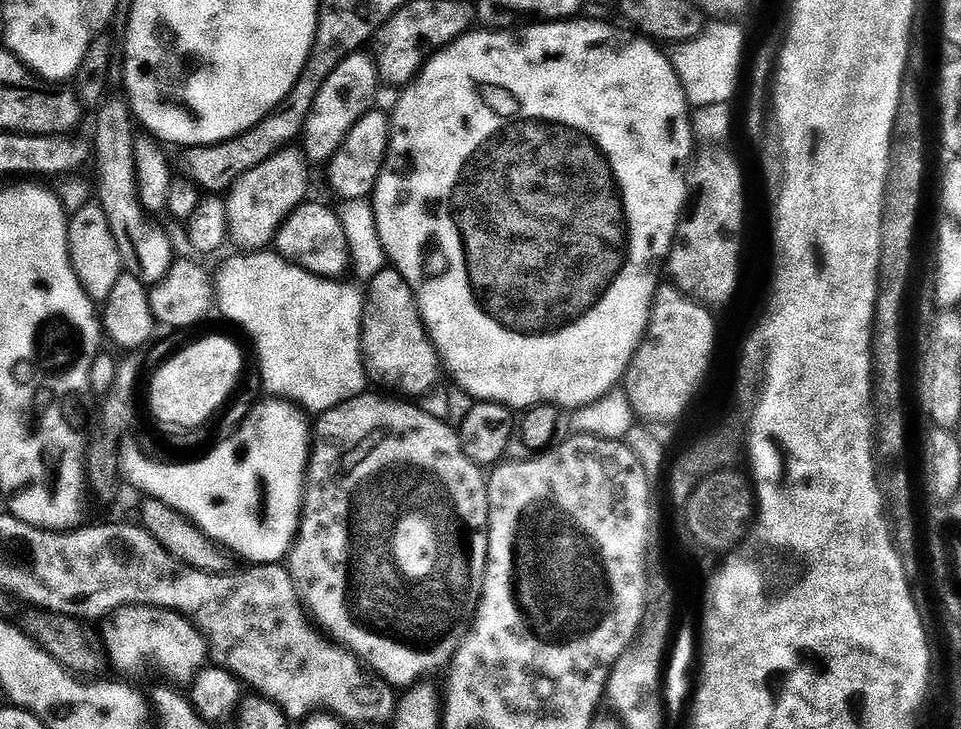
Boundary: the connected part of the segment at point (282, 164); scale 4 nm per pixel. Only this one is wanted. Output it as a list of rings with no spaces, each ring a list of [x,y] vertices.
[[[296,146],[284,147],[277,151],[270,159],[262,164],[250,169],[248,172],[239,175],[234,181],[224,203],[226,207],[225,223],[227,227],[227,237],[237,247],[240,252],[263,251],[267,249],[276,239],[276,233],[281,225],[289,217],[293,210],[305,201],[308,190],[307,161],[304,159],[301,149]]]

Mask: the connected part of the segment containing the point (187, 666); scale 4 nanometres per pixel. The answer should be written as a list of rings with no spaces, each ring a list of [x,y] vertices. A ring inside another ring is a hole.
[[[134,604],[117,608],[103,621],[103,651],[106,660],[120,672],[132,672],[136,668],[136,652],[148,652],[152,664],[164,676],[172,680],[191,681],[205,667],[210,653],[203,636],[184,616],[165,608],[152,608]]]

